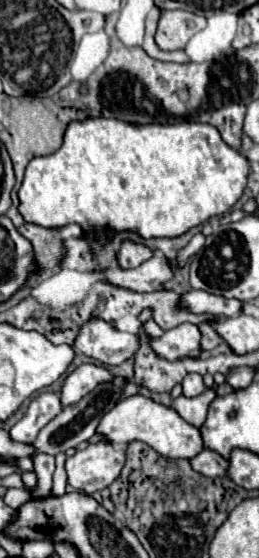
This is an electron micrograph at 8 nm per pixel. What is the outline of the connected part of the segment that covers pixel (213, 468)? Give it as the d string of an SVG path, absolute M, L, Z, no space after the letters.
M204 448L200 454L190 458L190 464L204 476L226 476L226 460L214 450Z

